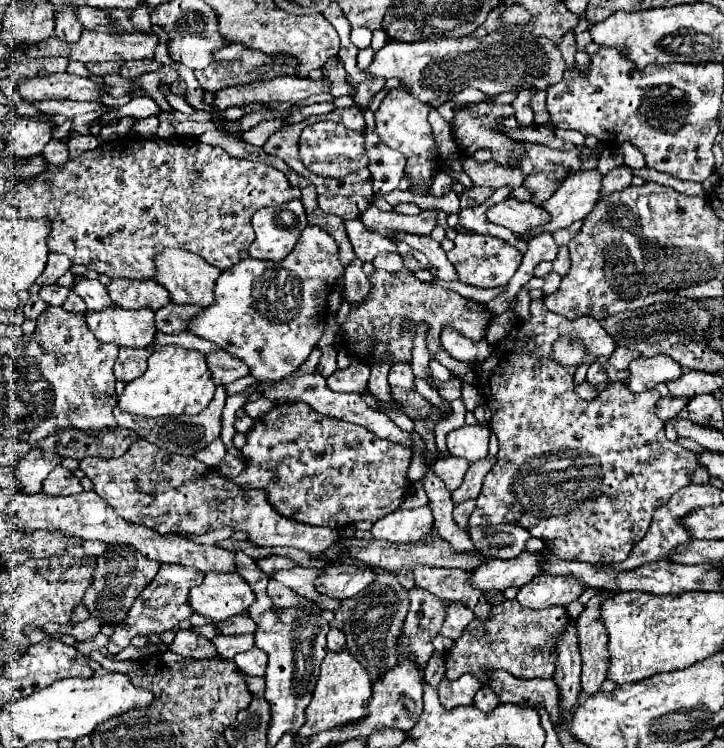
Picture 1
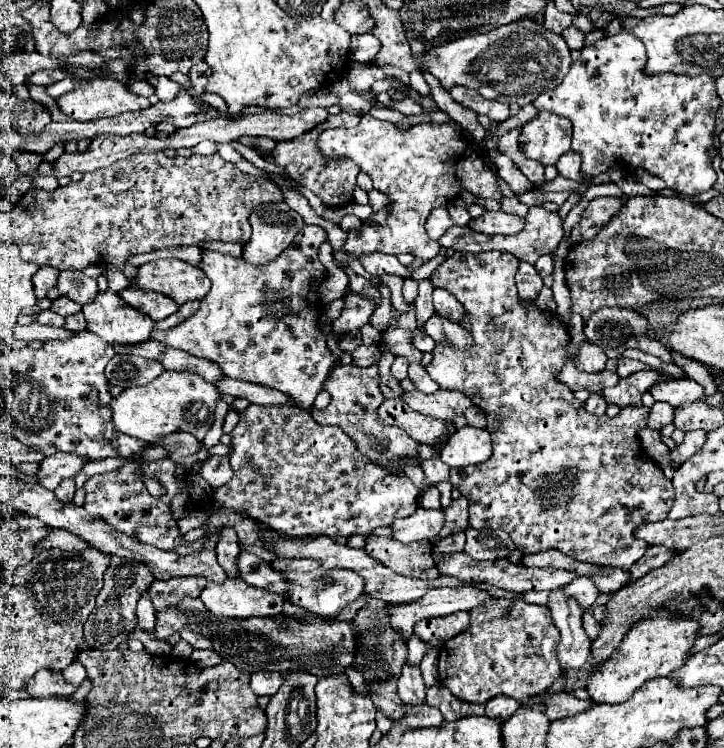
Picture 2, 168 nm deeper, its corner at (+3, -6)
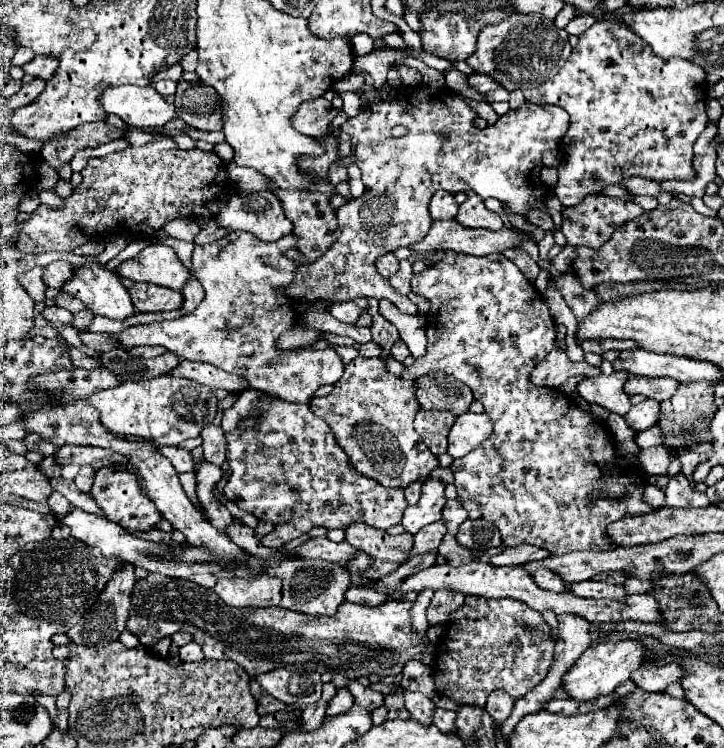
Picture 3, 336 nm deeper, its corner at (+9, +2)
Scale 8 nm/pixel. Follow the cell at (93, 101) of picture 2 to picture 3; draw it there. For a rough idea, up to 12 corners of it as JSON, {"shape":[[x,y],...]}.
{"shape":[[106,86],[98,102],[130,128],[162,128],[174,106],[152,86]]}

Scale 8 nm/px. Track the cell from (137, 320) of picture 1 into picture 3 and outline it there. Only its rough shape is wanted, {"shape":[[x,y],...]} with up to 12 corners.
{"shape":[[102,264],[76,268],[62,290],[96,316],[134,314],[128,290]]}

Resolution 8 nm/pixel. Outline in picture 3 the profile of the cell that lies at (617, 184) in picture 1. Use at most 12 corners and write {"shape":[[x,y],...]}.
{"shape":[[590,194],[564,208],[570,246],[598,248],[644,214],[620,198]]}

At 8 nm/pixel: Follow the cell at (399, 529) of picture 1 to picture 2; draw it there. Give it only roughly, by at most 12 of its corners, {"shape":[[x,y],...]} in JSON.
{"shape":[[418,508],[392,524],[394,540],[434,540],[442,510]]}

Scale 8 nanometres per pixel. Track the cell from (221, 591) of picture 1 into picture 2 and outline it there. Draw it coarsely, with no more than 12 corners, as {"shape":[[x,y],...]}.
{"shape":[[240,578],[208,582],[200,600],[214,616],[282,614],[286,594]]}

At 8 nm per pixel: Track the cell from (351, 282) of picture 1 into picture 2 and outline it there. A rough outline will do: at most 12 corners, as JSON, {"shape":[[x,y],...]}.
{"shape":[[356,292],[344,298],[344,310],[332,332],[360,330],[374,312],[372,298]]}

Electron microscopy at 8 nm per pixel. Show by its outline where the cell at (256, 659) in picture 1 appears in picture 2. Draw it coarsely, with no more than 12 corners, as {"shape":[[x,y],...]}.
{"shape":[[276,672],[252,674],[250,686],[258,696],[276,694],[284,676]]}

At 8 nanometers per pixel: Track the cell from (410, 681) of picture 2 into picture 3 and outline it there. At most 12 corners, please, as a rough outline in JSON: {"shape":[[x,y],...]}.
{"shape":[[404,690],[406,710],[422,724],[432,724],[434,702],[422,692]]}

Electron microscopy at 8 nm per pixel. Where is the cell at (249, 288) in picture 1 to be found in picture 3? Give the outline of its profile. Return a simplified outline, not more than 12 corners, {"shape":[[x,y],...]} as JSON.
{"shape":[[296,234],[194,246],[206,292],[176,320],[130,326],[252,388],[308,404],[338,382],[332,348],[282,350]]}

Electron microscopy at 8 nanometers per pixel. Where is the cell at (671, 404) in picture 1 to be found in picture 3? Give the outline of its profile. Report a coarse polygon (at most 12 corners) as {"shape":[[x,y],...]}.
{"shape":[[646,398],[624,416],[642,432],[658,422],[660,402]]}

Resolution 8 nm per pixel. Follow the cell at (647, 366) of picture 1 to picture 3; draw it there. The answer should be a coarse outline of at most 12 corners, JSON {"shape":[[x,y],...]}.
{"shape":[[626,370],[578,384],[586,402],[625,416],[632,408]]}

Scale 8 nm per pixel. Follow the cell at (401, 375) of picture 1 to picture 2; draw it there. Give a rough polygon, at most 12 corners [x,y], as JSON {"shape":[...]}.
{"shape":[[396,356],[392,376],[404,380],[408,376],[408,360]]}

